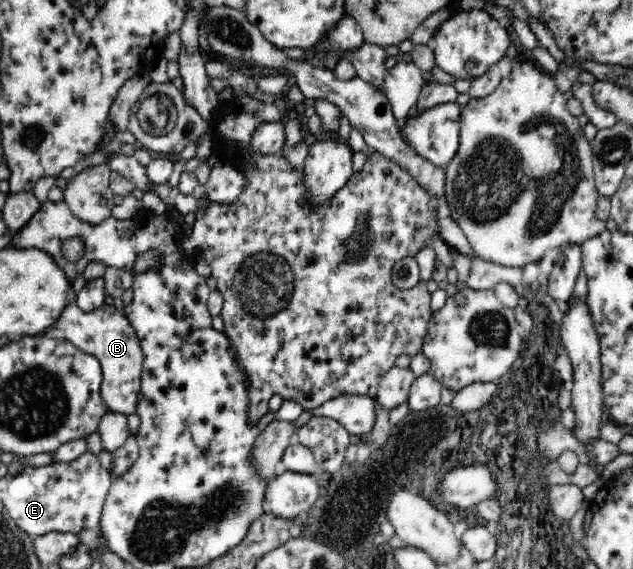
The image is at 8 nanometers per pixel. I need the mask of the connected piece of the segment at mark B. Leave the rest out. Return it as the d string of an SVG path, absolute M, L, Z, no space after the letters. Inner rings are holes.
M75 300L67 301L62 313L52 328L59 330L63 338L80 348L85 354L94 356L102 368L101 395L105 406L111 411L129 415L136 412L140 396L140 382L144 354L134 327L122 309L114 305L103 305L92 311L83 312Z

